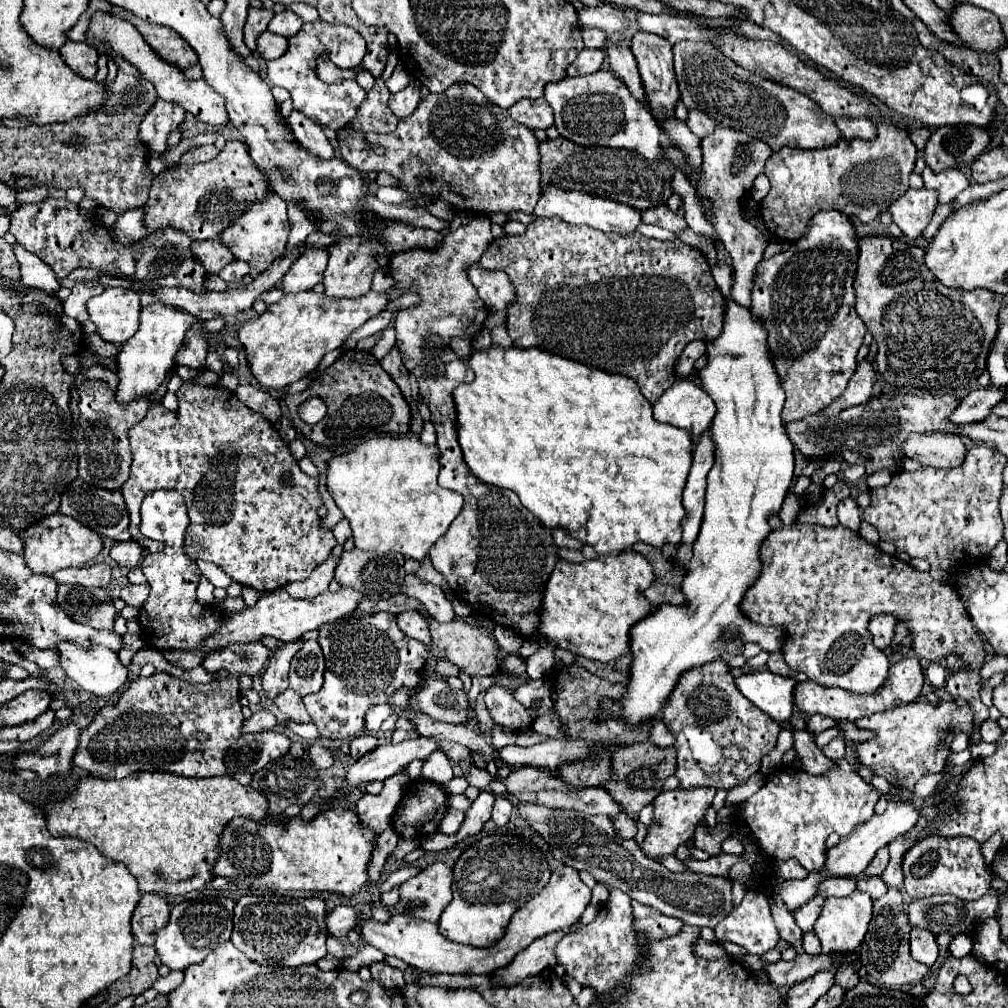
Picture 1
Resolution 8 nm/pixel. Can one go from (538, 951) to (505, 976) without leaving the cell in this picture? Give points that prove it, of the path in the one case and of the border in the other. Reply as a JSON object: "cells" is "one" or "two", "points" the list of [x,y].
{"cells":"one","points":[[524,967]]}

